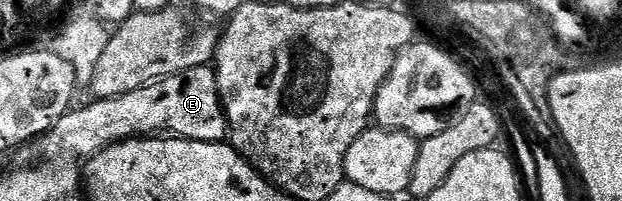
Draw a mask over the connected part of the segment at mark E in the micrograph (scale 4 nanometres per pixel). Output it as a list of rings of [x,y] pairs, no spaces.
[[[210,65],[181,71],[180,74],[170,75],[167,79],[158,79],[146,87],[136,89],[132,93],[124,93],[120,97],[95,98],[93,102],[87,107],[75,106],[67,111],[64,117],[60,117],[57,125],[45,136],[44,142],[48,150],[59,151],[62,155],[79,155],[79,160],[85,161],[112,143],[122,143],[135,137],[177,137],[205,143],[221,143],[228,135],[226,112],[222,109],[218,82],[213,66]]]

